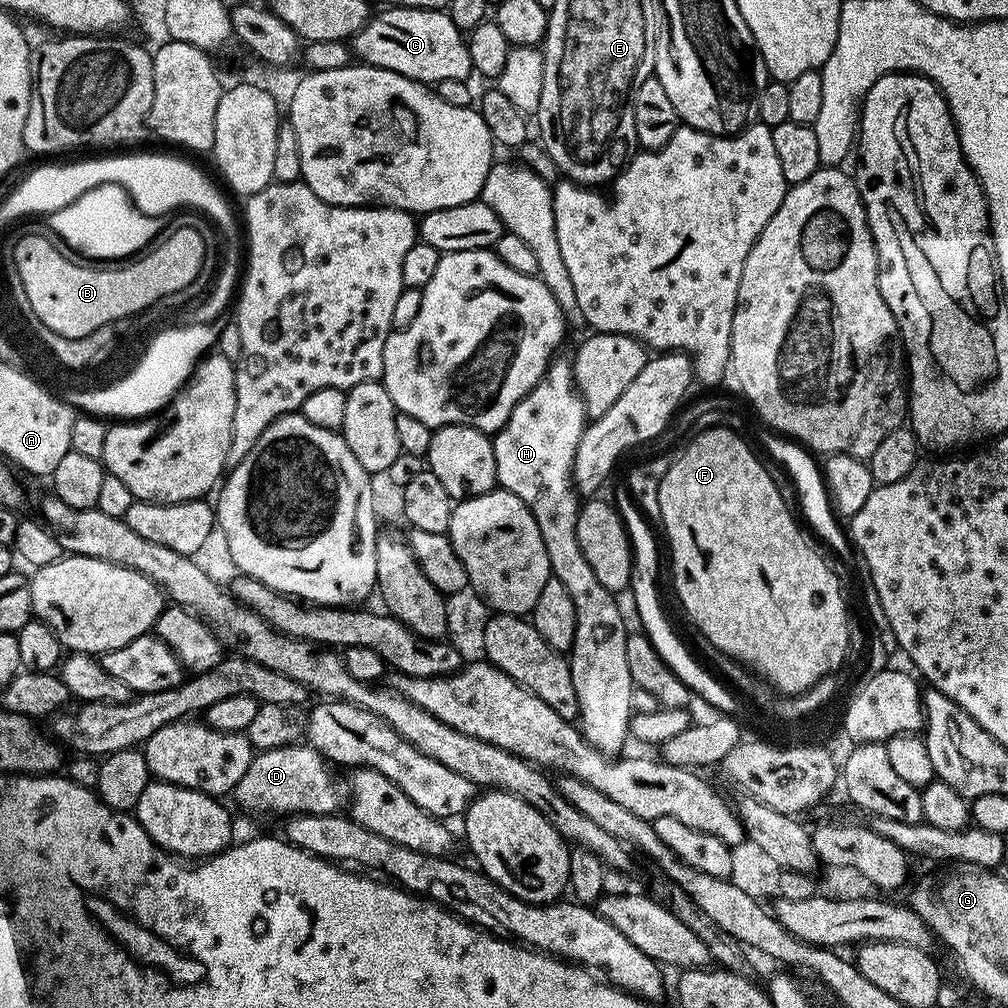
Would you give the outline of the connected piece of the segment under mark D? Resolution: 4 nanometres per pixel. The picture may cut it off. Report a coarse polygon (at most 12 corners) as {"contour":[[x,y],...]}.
{"contour":[[317,748],[257,751],[234,799],[248,812],[330,814]]}

